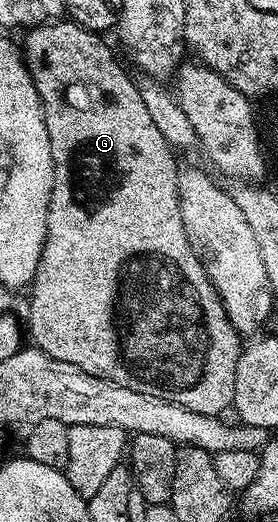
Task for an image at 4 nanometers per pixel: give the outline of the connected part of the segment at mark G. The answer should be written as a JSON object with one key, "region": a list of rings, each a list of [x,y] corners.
{"region":[[[53,20],[42,26],[31,27],[27,31],[22,45],[22,57],[28,67],[34,88],[44,106],[46,132],[50,136],[50,148],[54,160],[54,188],[50,192],[48,205],[48,235],[44,241],[44,251],[36,274],[30,283],[32,299],[28,302],[28,330],[37,347],[46,351],[54,360],[66,360],[66,364],[78,364],[82,372],[122,384],[122,388],[134,388],[150,396],[165,398],[177,402],[193,412],[211,415],[223,415],[224,409],[232,406],[234,396],[234,376],[238,368],[242,349],[241,335],[230,324],[226,308],[218,296],[212,281],[204,271],[204,263],[193,250],[182,224],[182,208],[178,196],[178,165],[173,146],[158,132],[153,117],[146,110],[146,103],[140,95],[140,86],[132,83],[132,78],[120,67],[112,50],[103,42],[95,30],[87,30],[71,20]]]}

